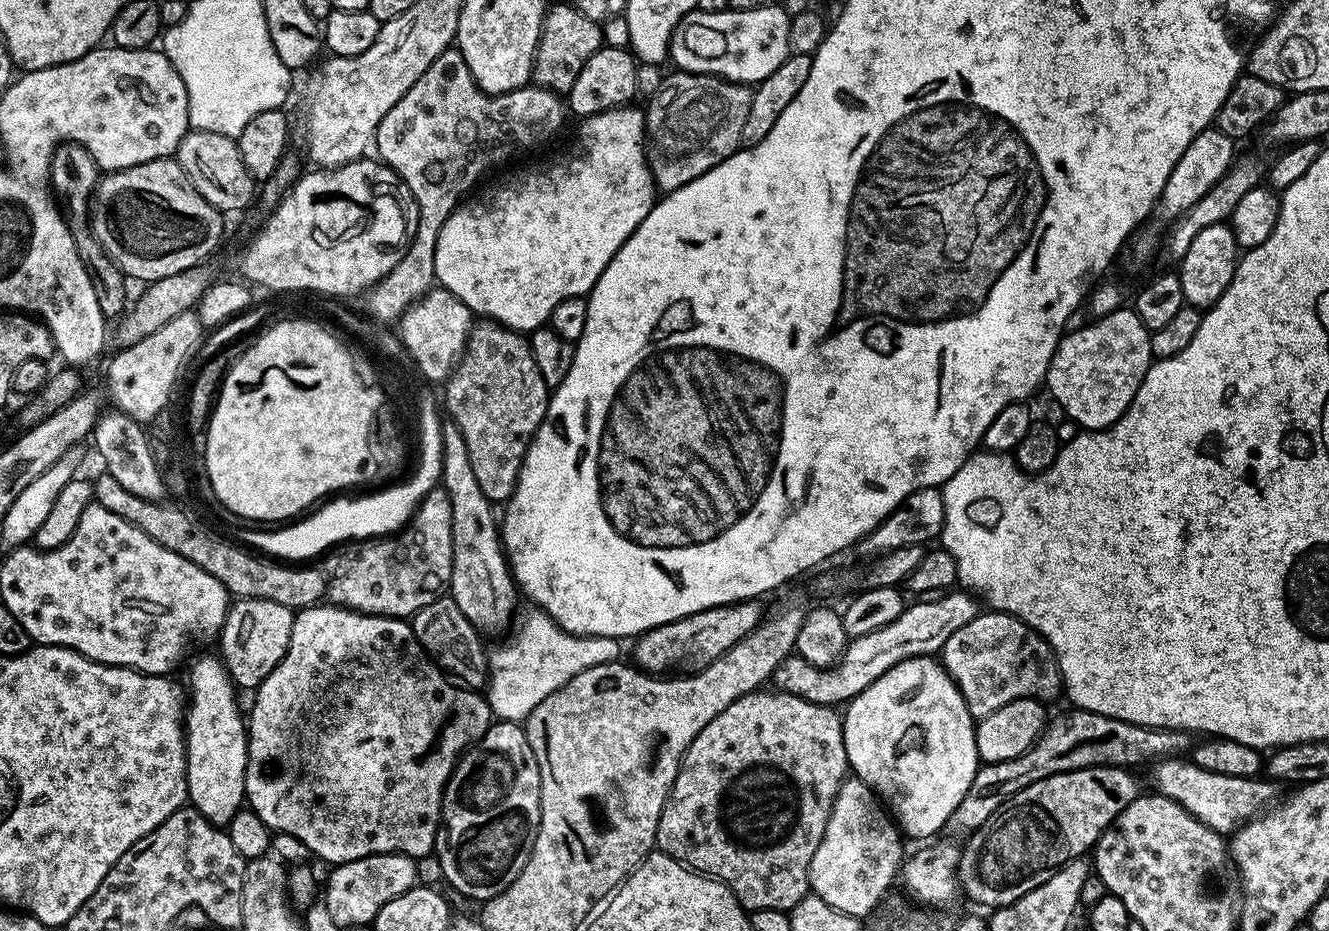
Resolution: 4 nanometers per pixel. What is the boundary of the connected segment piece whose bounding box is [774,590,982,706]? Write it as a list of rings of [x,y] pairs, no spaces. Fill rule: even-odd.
[[[948,590],[939,598],[920,598],[917,600],[920,600],[917,604],[909,603],[904,612],[898,614],[898,618],[894,618],[894,622],[890,622],[878,630],[870,630],[870,634],[851,637],[844,655],[841,656],[837,664],[830,668],[819,668],[795,654],[788,656],[776,667],[775,687],[781,692],[801,696],[815,704],[843,705],[862,690],[866,690],[866,686],[870,686],[870,682],[882,678],[882,674],[886,674],[886,670],[897,668],[899,664],[915,656],[935,657],[946,646],[946,638],[950,638],[950,634],[962,630],[962,626],[966,626],[966,622],[974,622],[974,618],[979,616],[982,611],[981,601],[967,590]]]

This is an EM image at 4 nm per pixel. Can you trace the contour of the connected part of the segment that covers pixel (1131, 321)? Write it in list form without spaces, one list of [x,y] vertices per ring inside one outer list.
[[[1121,306],[1110,314],[1085,323],[1083,328],[1074,328],[1061,335],[1060,343],[1057,344],[1048,367],[1046,388],[1052,391],[1052,396],[1060,403],[1061,410],[1074,423],[1081,424],[1079,426],[1081,429],[1103,430],[1112,427],[1127,410],[1142,378],[1153,364],[1148,327],[1140,321],[1135,310]]]

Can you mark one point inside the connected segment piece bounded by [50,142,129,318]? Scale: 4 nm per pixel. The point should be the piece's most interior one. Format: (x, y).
(75, 175)

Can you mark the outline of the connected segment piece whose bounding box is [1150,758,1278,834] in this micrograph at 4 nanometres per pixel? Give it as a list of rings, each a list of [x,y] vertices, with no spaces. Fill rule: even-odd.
[[[1188,758],[1157,760],[1151,765],[1152,784],[1159,795],[1178,802],[1198,822],[1210,826],[1210,830],[1221,834],[1231,834],[1241,828],[1246,821],[1259,816],[1277,799],[1277,781],[1267,778],[1234,778],[1230,774],[1214,774],[1202,770],[1202,766]]]

